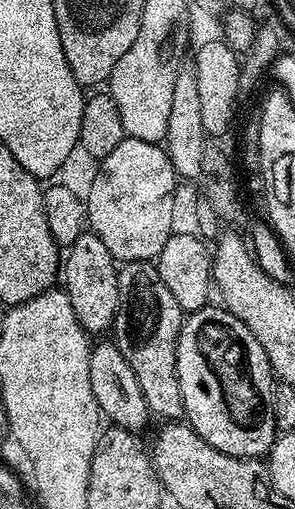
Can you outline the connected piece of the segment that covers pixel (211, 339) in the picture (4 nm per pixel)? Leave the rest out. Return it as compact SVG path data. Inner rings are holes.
M205 306L191 313L176 343L184 416L214 450L227 456L264 458L276 441L274 373L258 338L234 314Z

